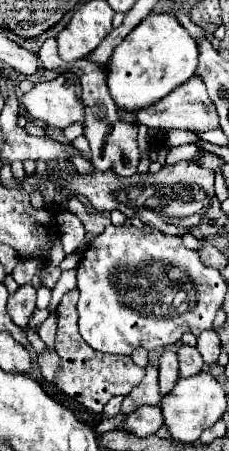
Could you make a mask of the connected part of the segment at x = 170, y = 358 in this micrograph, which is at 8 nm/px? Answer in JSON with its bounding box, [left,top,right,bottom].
[159,350,179,394]

